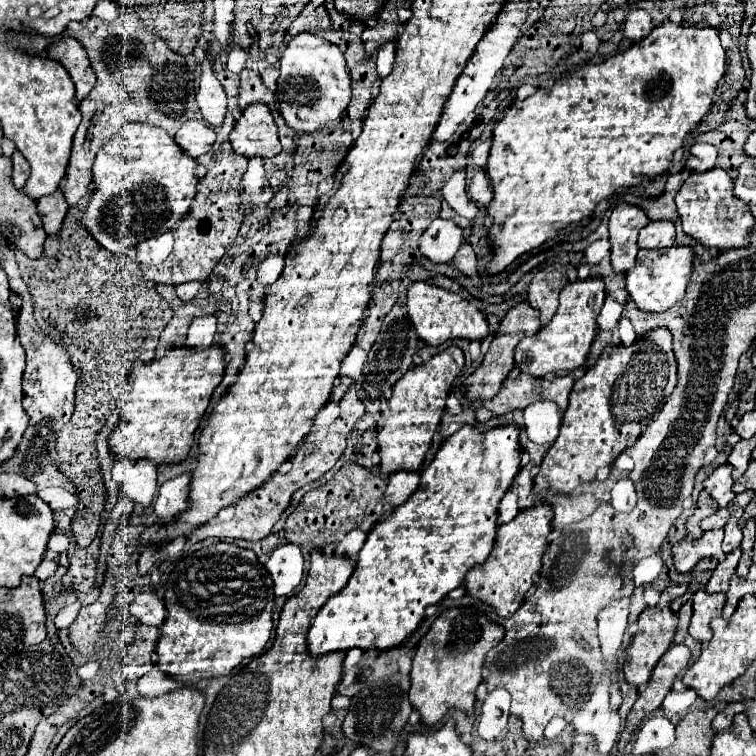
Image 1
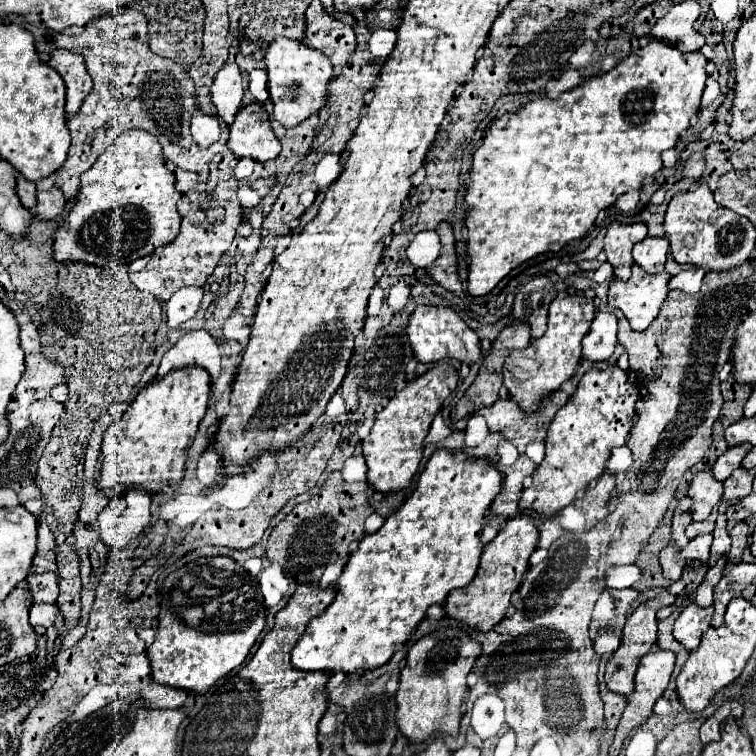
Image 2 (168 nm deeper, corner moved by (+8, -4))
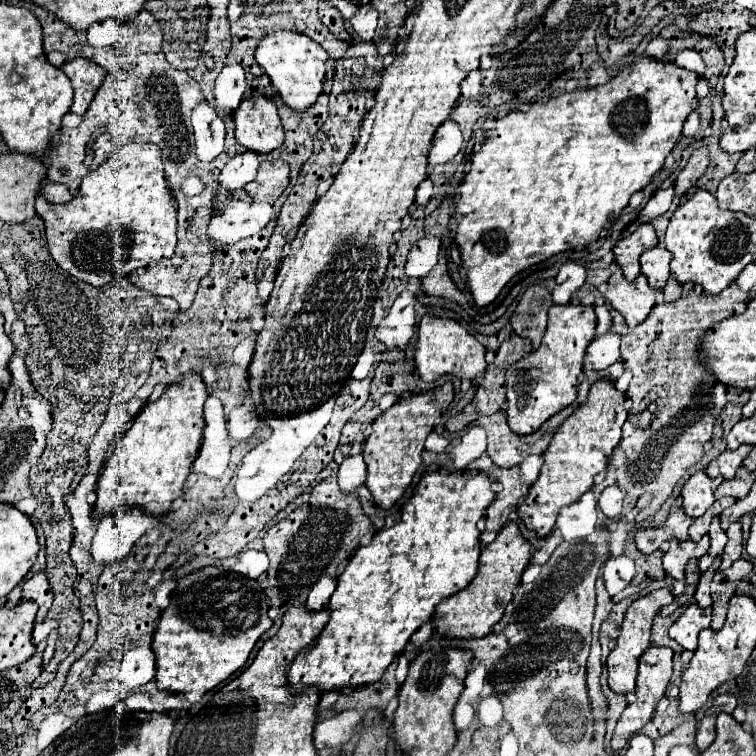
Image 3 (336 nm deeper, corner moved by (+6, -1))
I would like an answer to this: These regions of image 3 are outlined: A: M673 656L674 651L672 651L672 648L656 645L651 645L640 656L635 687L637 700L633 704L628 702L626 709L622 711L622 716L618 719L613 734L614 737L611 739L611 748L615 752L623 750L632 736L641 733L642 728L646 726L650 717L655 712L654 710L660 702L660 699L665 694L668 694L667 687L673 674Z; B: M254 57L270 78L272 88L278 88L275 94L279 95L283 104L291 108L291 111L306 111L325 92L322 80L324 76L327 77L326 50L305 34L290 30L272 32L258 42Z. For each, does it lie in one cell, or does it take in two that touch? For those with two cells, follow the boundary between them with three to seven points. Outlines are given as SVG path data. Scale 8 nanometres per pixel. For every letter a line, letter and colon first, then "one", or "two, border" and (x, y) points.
A: one
B: one

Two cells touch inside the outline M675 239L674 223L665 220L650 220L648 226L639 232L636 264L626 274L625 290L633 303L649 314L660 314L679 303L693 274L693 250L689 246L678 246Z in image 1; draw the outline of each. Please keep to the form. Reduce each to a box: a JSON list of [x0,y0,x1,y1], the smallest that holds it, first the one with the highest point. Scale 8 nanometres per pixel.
[[638,220,676,250],[625,244,693,314]]

